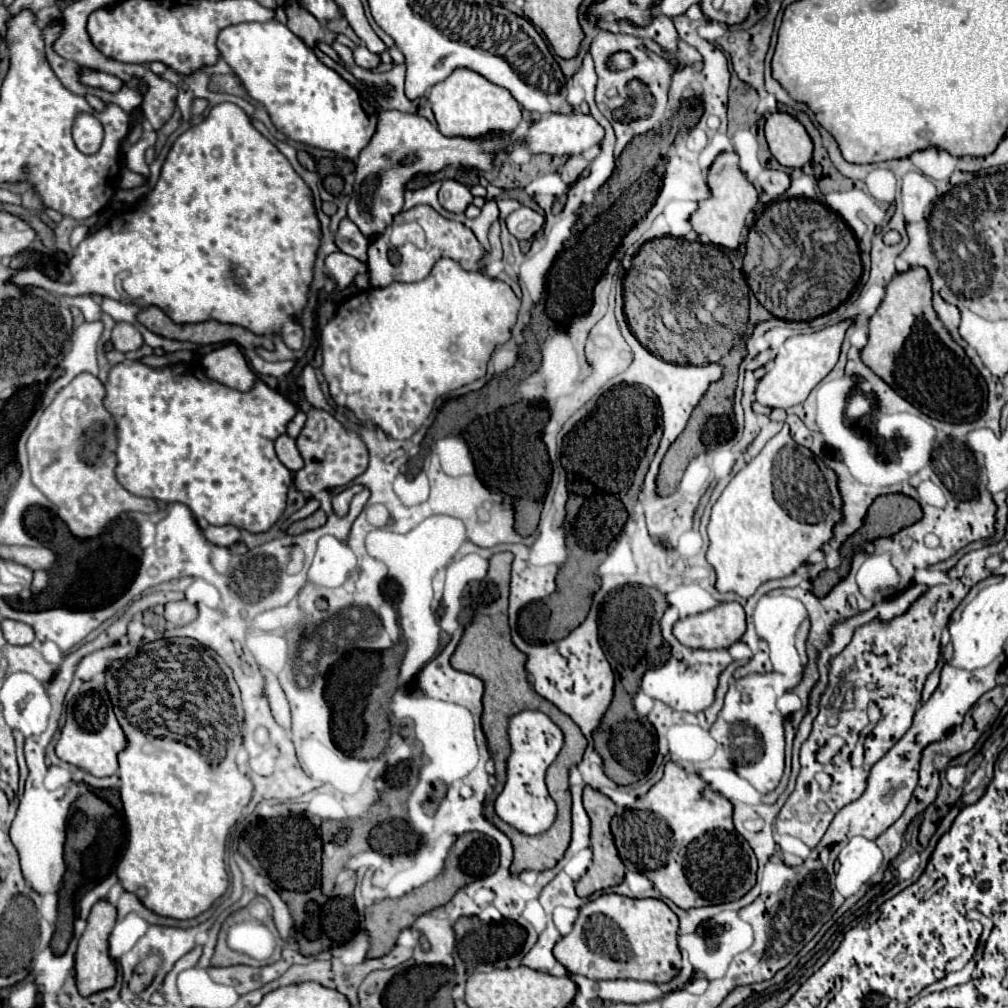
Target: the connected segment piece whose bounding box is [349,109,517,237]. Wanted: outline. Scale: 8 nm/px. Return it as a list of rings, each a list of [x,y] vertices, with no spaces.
[[[395,109],[381,111],[375,135],[357,159],[355,183],[349,201],[349,219],[359,229],[363,229],[363,235],[367,237],[371,237],[373,233],[381,233],[391,223],[391,217],[401,211],[405,183],[413,179],[417,173],[437,173],[445,165],[475,171],[491,171],[495,155],[499,151],[513,149],[515,145],[515,139],[499,131],[493,131],[479,139],[445,137],[425,117],[401,113]]]

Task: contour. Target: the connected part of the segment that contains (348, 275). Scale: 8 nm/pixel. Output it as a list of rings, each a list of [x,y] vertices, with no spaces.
[[[335,253],[335,255],[329,255],[325,259],[325,267],[329,269],[333,281],[339,285],[339,287],[347,287],[351,285],[351,281],[363,273],[367,269],[367,265],[355,257],[349,257],[349,255],[341,255],[341,253]]]

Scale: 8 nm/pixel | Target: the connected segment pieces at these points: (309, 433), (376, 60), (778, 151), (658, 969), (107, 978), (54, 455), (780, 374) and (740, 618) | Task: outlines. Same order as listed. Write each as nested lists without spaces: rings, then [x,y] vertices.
[[[311,409],[307,413],[305,427],[297,437],[297,449],[305,461],[305,467],[295,471],[293,485],[305,497],[313,497],[319,491],[343,487],[367,469],[369,455],[367,455],[367,449],[365,449],[363,441],[359,439],[359,435],[345,431],[343,425],[327,411]]]
[[[359,45],[353,51],[353,57],[355,57],[355,63],[359,67],[363,67],[363,69],[373,69],[373,67],[377,67],[381,63],[381,57],[375,55],[375,53],[371,53],[371,51],[367,51],[367,47],[363,47],[363,45]]]
[[[771,113],[765,123],[765,137],[773,157],[783,167],[803,167],[811,159],[813,141],[805,127],[789,113]]]
[[[613,887],[589,897],[593,901],[581,907],[573,931],[555,945],[555,959],[565,965],[567,971],[595,981],[637,979],[659,985],[677,977],[681,967],[677,915],[659,899],[631,899],[611,889]]]
[[[101,899],[93,905],[87,917],[87,929],[79,939],[79,963],[77,963],[77,953],[75,953],[75,979],[77,979],[77,989],[81,995],[93,995],[95,991],[105,991],[115,985],[117,969],[109,955],[109,943],[107,943],[115,927],[115,921],[117,921],[117,909],[107,899]]]
[[[77,375],[57,393],[27,441],[29,469],[35,487],[57,505],[57,515],[65,521],[69,531],[83,539],[101,535],[105,527],[125,511],[157,511],[153,499],[129,493],[115,477],[117,429],[103,399],[105,385],[95,375]]]
[[[845,319],[845,321],[839,321],[831,327],[825,327],[815,333],[789,337],[783,345],[785,347],[783,355],[777,355],[773,369],[759,381],[757,391],[755,391],[757,401],[767,407],[785,407],[785,409],[793,407],[797,403],[803,403],[807,399],[807,395],[811,393],[811,389],[833,371],[833,367],[839,359],[839,353],[841,353],[841,343],[843,343],[845,331],[853,323],[855,323],[853,319]]]
[[[719,603],[715,609],[697,613],[675,623],[675,637],[695,649],[727,649],[745,635],[745,611],[739,603]]]

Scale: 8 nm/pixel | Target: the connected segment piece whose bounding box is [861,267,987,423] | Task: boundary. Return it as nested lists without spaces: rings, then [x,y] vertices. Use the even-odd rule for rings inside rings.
[[[911,267],[909,271],[895,275],[887,285],[885,299],[881,301],[877,313],[869,321],[869,343],[861,351],[861,359],[867,367],[883,365],[883,371],[881,371],[883,381],[919,383],[919,385],[909,385],[909,387],[915,387],[911,391],[909,399],[913,397],[911,401],[915,401],[913,405],[921,413],[925,413],[933,419],[939,419],[939,421],[949,421],[949,423],[977,421],[987,409],[987,383],[985,383],[983,375],[979,373],[979,369],[971,363],[971,359],[967,357],[963,347],[957,341],[953,341],[947,327],[937,317],[931,297],[933,297],[931,279],[929,279],[929,273],[925,267]],[[939,393],[955,393],[955,395],[971,395],[971,397],[951,397],[951,395],[939,395]]]

